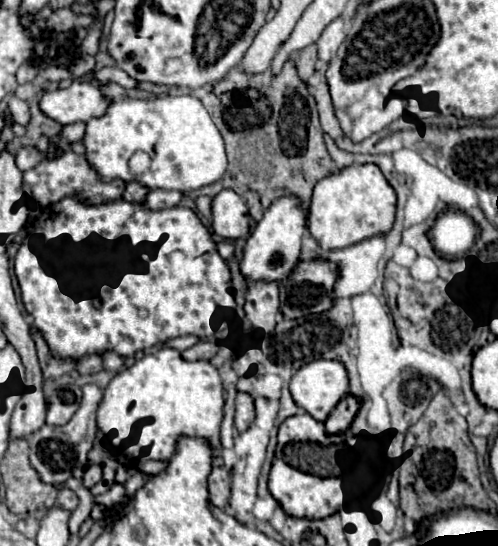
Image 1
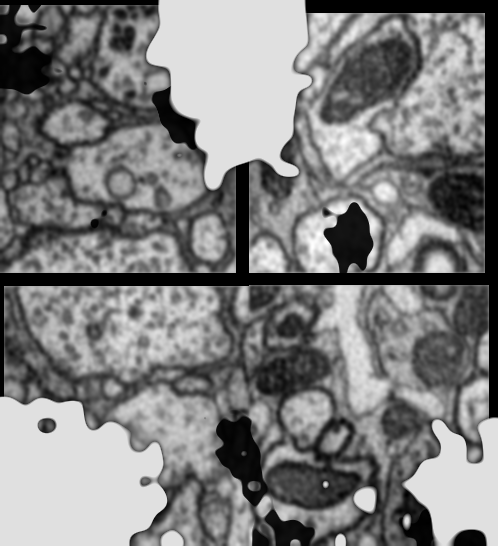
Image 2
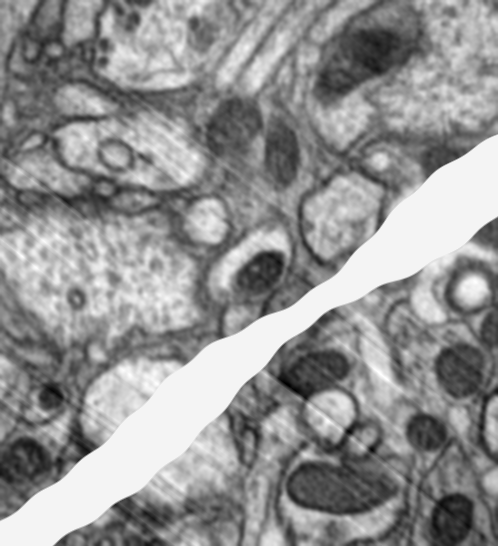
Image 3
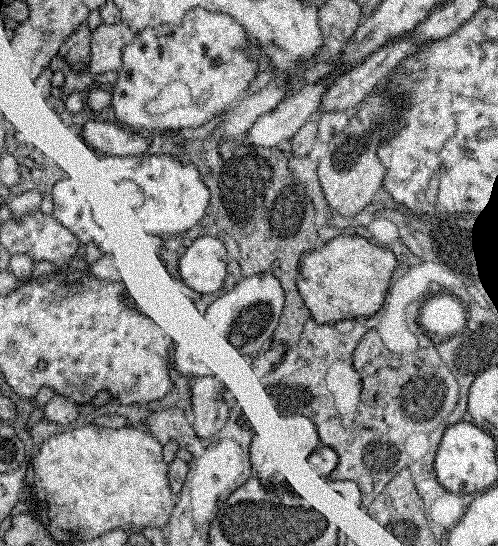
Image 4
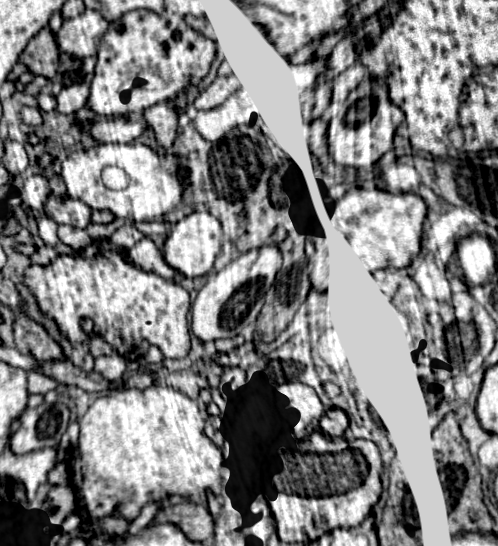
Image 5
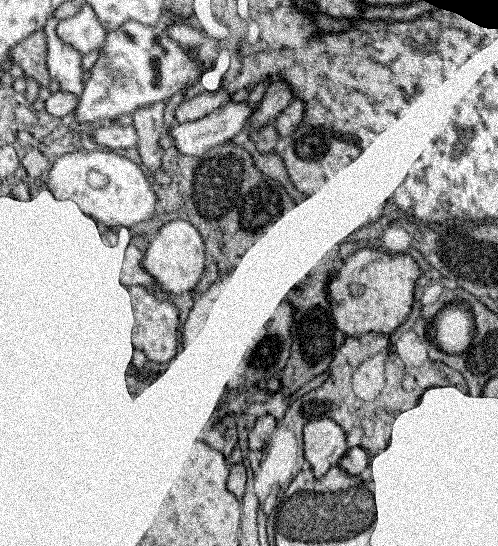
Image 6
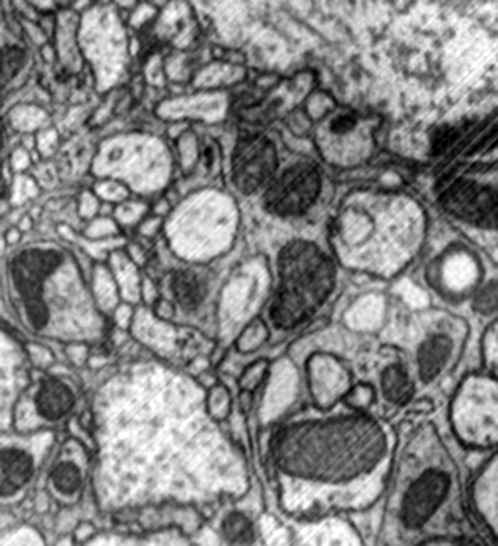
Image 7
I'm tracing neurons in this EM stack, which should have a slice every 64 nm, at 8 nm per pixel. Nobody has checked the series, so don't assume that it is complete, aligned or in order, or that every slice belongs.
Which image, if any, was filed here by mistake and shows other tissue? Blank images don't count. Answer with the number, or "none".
none

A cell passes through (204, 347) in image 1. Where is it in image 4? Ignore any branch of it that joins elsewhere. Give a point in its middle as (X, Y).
(117, 421)

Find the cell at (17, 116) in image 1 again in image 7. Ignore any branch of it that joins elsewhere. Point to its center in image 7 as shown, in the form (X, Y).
(48, 143)

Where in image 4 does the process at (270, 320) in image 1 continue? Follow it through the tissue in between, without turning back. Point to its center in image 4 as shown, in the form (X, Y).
(212, 415)

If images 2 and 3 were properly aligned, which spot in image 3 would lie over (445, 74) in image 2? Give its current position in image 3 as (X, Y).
(455, 57)

